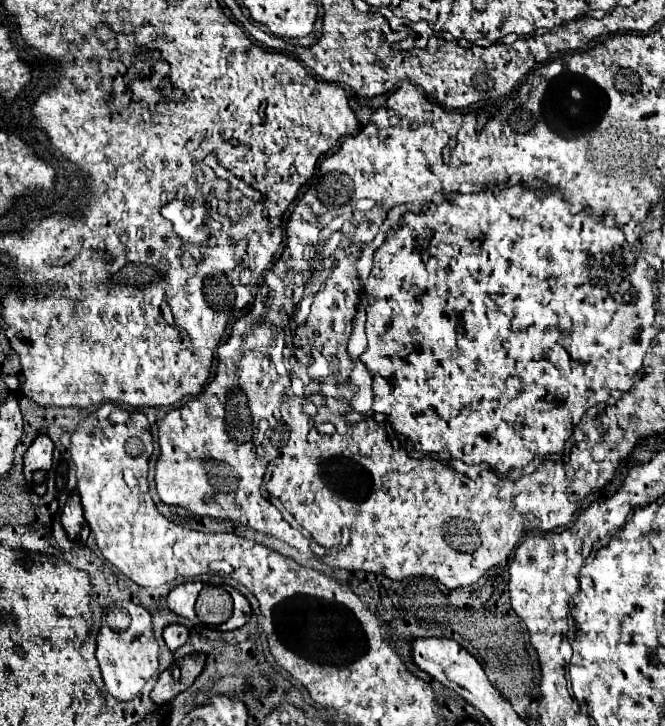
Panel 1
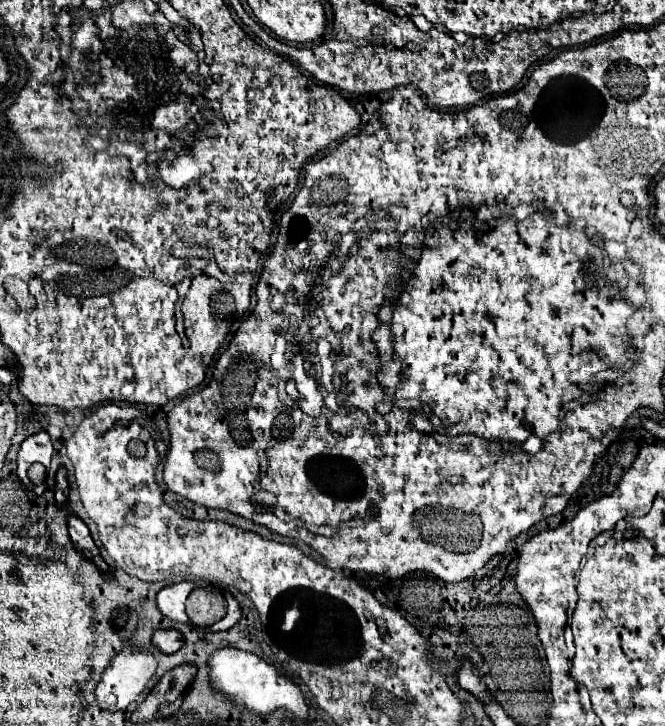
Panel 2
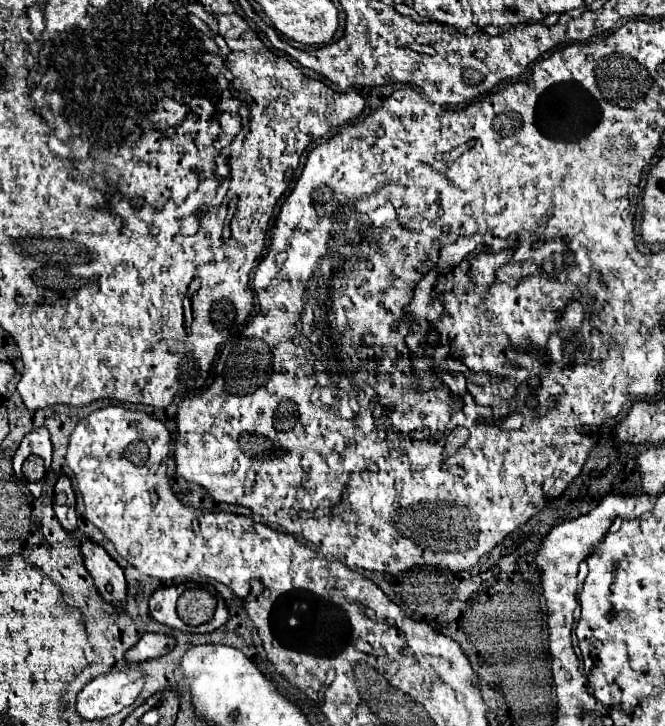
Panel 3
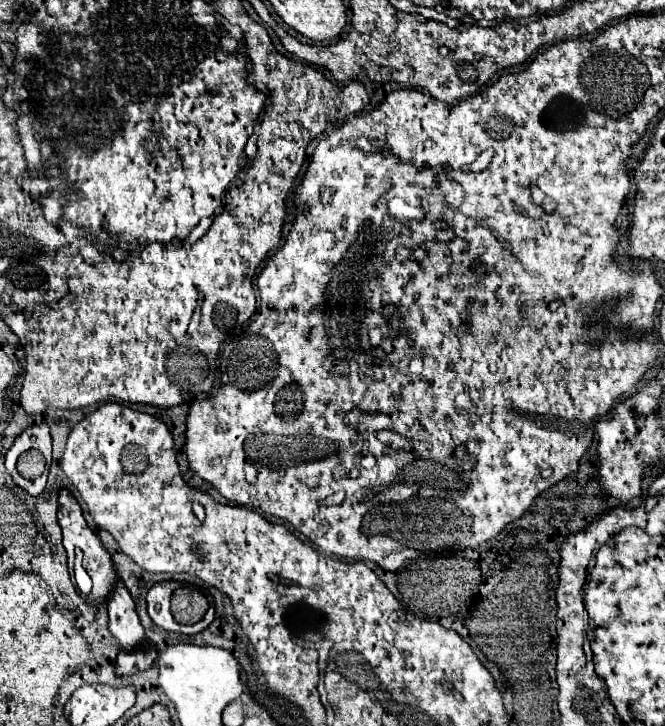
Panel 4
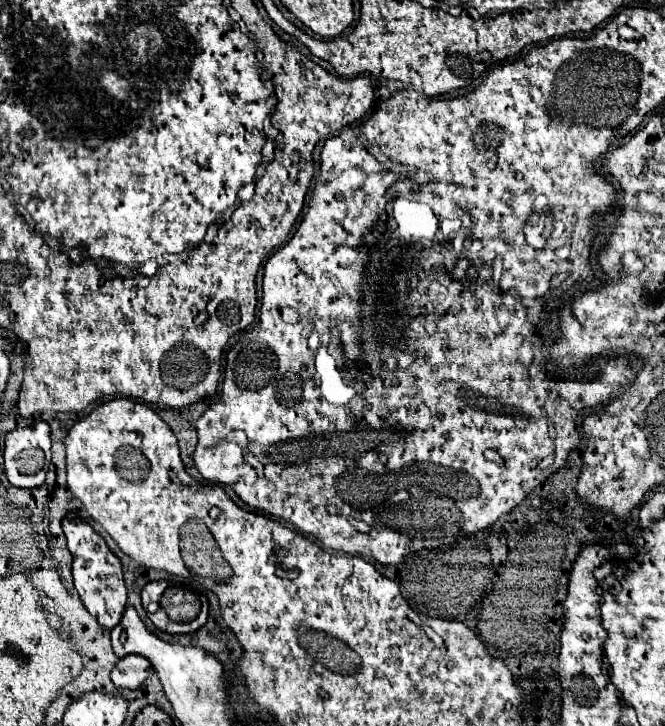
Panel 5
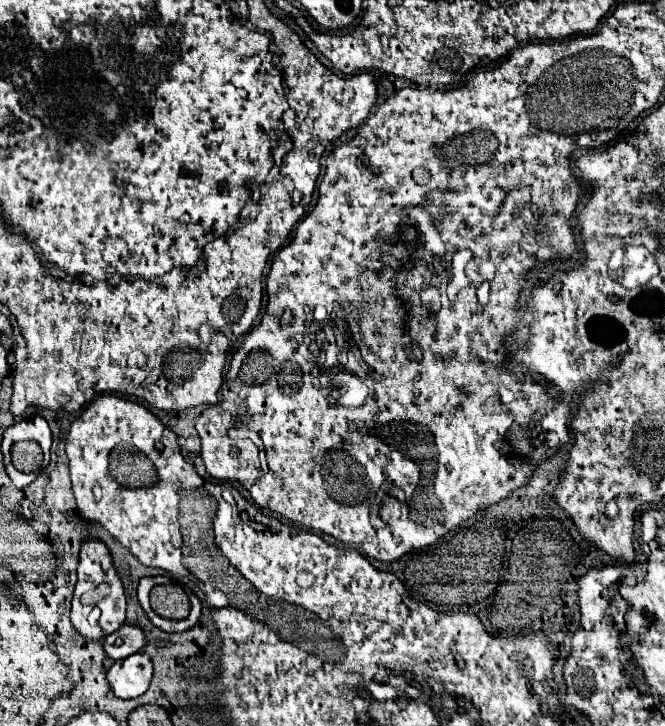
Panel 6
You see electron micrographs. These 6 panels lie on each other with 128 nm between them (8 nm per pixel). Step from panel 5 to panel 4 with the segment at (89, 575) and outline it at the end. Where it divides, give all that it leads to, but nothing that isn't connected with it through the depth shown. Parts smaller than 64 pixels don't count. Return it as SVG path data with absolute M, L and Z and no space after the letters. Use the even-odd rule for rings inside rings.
M62 490L58 502L60 502L60 506L58 506L58 522L60 522L62 534L64 534L64 548L66 548L66 552L68 552L70 576L74 576L74 558L76 558L76 552L82 552L82 566L84 566L84 570L90 574L90 578L92 578L92 582L94 582L92 594L90 594L90 596L82 596L82 598L84 598L88 604L92 604L92 606L104 604L104 602L108 600L108 596L112 594L112 588L116 588L116 580L118 580L114 560L112 560L110 552L104 550L104 544L102 544L102 540L96 536L96 532L86 524L84 514L82 514L80 504L76 502L76 498L74 498L68 490Z

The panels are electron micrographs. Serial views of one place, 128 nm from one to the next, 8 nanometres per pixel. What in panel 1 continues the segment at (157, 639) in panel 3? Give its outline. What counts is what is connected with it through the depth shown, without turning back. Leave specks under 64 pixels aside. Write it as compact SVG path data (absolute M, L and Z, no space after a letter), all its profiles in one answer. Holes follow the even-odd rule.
M170 624L164 628L164 642L170 652L176 652L188 640L188 628L182 624Z

